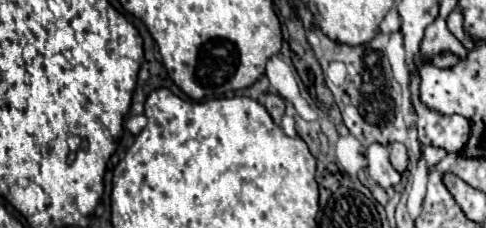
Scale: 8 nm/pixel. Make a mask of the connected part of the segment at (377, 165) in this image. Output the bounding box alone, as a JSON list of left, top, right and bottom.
[366,144,400,188]

